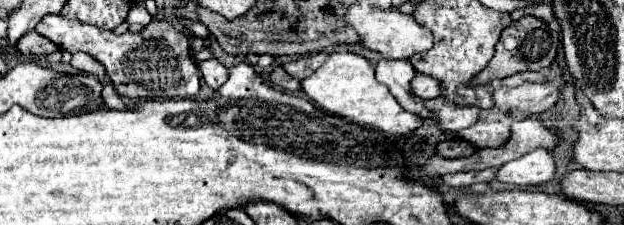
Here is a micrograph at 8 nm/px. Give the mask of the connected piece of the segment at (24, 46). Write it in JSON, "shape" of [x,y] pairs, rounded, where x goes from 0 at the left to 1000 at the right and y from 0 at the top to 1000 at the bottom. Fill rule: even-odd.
{"shape":[[[48,138],[42,147],[29,191],[26,191],[26,218],[32,218],[32,236],[51,236],[51,244],[77,244],[77,236],[87,236],[93,227],[93,200],[83,191],[80,173],[67,164],[64,147],[58,138]]]}

